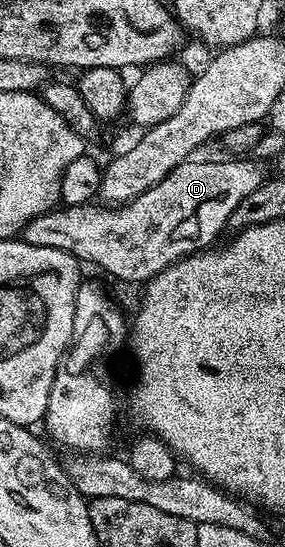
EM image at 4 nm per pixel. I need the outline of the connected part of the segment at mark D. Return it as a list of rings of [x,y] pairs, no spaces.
[[[195,157],[177,165],[177,169],[157,181],[157,185],[145,189],[145,193],[125,204],[102,205],[103,207],[95,207],[91,203],[82,203],[80,207],[63,205],[41,213],[25,224],[21,238],[29,245],[68,251],[84,264],[92,263],[93,266],[108,271],[113,277],[112,280],[136,285],[146,284],[157,273],[174,265],[178,259],[210,248],[218,240],[215,238],[225,231],[233,209],[237,209],[237,205],[241,205],[241,201],[249,197],[253,189],[261,186],[269,175],[269,171],[261,164],[254,163],[251,157],[227,157],[224,163],[206,163],[199,158]]]

